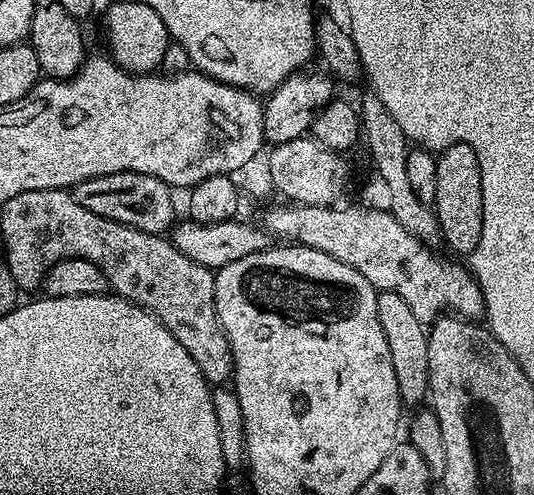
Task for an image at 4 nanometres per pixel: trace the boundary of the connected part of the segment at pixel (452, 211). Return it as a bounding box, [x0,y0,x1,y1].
[432,144,484,258]

